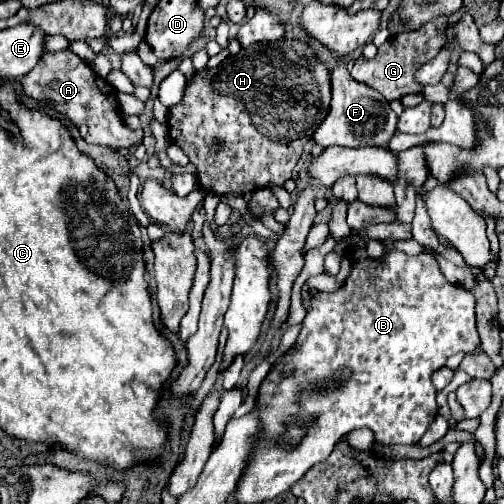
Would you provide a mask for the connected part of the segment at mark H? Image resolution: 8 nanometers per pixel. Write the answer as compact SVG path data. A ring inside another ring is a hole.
M283 38L283 40L277 40L277 42L259 42L259 44L251 44L249 48L241 48L241 52L237 56L227 56L219 64L217 70L203 70L203 72L195 74L195 80L191 84L187 84L187 92L185 92L183 102L169 110L169 136L179 148L185 150L185 154L191 158L191 162L199 168L199 184L201 184L201 188L205 188L205 190L209 190L213 194L227 194L227 192L245 194L245 192L265 188L269 184L283 186L291 178L297 160L301 158L303 146L311 140L317 126L329 114L329 106L331 106L331 74L325 68L325 64L315 56L313 48L305 40Z

